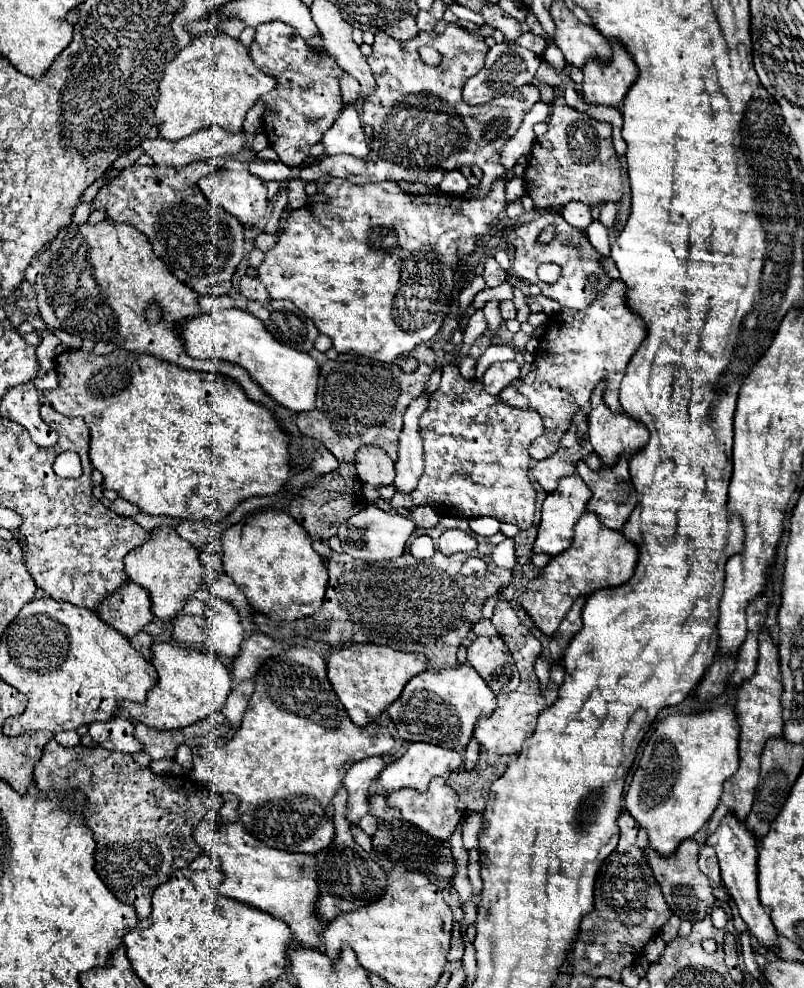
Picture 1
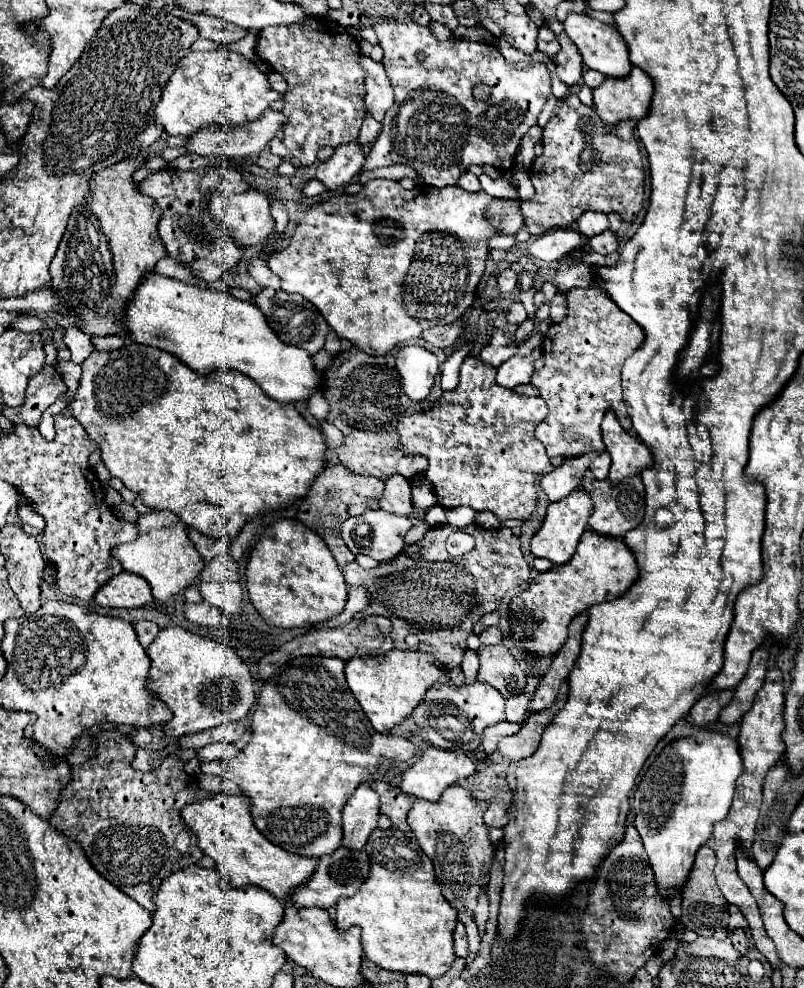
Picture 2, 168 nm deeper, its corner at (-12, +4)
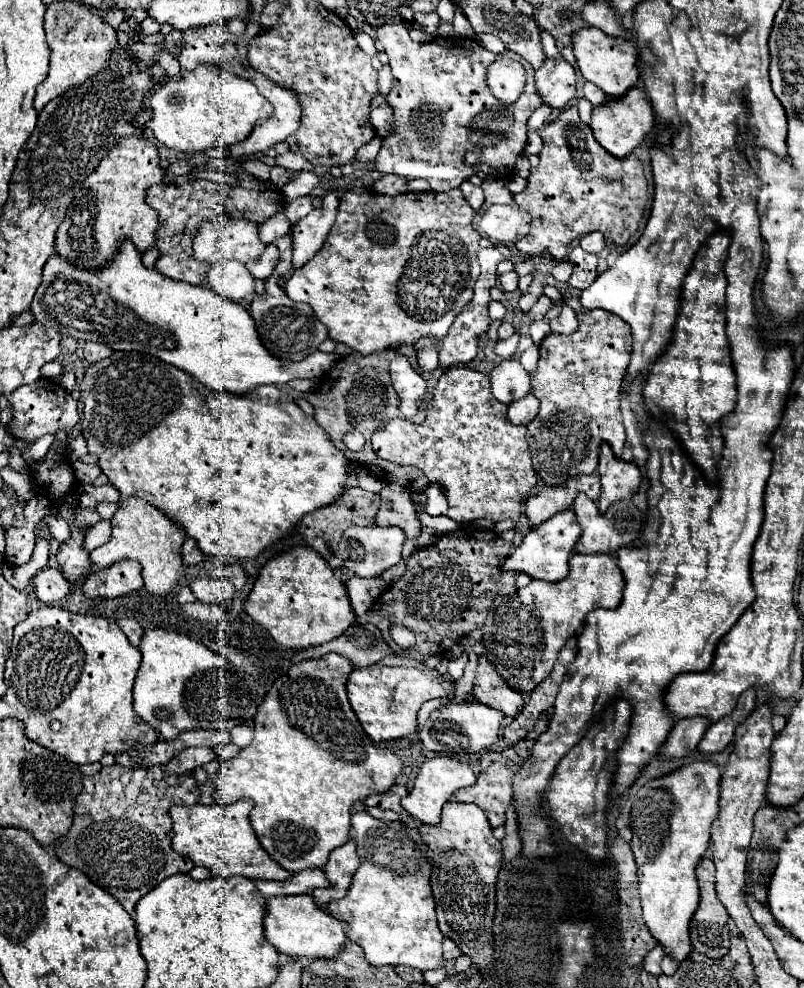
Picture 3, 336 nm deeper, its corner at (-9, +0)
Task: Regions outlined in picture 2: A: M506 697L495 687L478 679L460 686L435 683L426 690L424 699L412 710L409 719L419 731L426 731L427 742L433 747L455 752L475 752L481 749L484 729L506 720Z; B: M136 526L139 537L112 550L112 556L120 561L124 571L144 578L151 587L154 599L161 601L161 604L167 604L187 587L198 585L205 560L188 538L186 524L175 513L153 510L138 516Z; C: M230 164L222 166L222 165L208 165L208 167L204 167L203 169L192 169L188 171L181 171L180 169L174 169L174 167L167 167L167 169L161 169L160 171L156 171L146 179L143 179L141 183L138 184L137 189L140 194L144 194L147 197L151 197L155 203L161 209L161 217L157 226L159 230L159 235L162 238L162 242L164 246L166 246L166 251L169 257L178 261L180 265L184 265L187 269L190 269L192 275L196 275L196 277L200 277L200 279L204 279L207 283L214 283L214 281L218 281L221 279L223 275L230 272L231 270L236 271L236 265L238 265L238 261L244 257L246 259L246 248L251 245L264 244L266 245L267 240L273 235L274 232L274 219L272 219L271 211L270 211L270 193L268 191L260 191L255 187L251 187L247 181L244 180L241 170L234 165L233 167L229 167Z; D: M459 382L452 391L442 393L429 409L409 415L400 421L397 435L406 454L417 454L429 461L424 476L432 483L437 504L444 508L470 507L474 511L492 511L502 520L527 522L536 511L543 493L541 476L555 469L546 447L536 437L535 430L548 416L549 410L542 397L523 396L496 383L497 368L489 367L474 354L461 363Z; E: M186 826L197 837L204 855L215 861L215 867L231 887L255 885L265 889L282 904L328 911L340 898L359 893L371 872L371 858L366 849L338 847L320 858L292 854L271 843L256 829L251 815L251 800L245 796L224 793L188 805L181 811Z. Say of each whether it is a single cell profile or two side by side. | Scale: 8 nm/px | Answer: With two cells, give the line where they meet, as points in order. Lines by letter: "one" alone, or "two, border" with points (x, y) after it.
A: one
B: one
C: two, border (251, 187), (241, 191), (216, 190), (208, 198), (209, 213), (221, 227), (245, 248)
D: one
E: two, border (319, 858), (309, 878), (290, 894), (291, 901)

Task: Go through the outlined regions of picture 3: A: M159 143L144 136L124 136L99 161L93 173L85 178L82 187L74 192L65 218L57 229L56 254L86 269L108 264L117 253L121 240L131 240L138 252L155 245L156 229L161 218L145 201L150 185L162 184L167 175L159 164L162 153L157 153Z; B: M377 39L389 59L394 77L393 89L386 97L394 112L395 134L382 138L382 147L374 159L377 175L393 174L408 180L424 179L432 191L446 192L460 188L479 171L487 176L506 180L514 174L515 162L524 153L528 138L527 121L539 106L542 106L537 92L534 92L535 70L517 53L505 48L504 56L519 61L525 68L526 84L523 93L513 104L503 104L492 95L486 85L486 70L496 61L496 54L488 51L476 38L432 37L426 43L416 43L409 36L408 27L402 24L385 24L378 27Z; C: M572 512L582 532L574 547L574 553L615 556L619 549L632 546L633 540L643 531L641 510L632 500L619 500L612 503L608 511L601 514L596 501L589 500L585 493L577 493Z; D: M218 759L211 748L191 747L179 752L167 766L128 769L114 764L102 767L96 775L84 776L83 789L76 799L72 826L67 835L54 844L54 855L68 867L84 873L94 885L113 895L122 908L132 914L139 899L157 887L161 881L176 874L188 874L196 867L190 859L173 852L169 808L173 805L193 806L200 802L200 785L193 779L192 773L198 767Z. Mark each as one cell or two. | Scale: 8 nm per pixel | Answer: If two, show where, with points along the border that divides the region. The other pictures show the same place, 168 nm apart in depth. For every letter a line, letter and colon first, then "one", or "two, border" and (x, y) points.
A: one
B: one
C: one
D: two, border (164, 766), (163, 772), (165, 774), (191, 774)

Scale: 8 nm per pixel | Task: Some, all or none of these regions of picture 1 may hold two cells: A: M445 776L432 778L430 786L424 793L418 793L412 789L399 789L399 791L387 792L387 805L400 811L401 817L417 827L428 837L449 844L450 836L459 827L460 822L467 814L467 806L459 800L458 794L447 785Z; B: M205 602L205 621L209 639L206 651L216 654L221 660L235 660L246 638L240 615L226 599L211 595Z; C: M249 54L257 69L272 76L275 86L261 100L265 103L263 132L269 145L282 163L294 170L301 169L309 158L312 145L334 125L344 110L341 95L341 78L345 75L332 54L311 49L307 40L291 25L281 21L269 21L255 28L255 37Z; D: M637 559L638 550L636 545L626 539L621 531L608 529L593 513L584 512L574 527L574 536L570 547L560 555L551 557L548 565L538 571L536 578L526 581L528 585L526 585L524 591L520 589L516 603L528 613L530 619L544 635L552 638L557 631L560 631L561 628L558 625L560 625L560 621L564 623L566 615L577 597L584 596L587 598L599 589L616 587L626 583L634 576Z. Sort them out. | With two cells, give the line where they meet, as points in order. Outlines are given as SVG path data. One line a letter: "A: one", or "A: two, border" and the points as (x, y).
A: one
B: one
C: one
D: one

